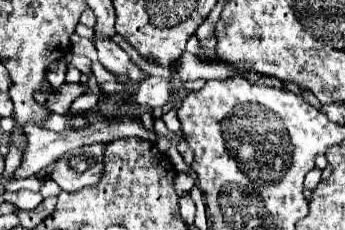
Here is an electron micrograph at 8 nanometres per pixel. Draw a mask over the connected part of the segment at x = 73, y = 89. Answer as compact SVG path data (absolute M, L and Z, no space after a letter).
M63 83L61 87L53 89L51 92L36 91L34 98L39 104L47 107L51 112L67 115L71 103L79 95L83 95L83 93L87 93L87 89L81 83Z

